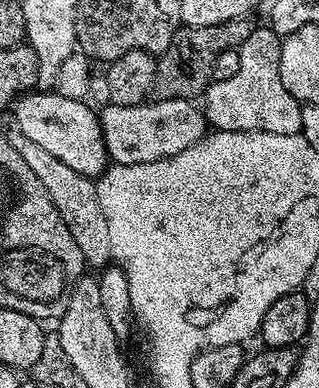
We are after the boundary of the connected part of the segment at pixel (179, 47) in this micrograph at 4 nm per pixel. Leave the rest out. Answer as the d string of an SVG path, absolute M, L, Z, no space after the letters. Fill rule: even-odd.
M245 16L209 26L181 25L170 48L166 53L159 55L152 94L159 100L199 99L212 82L214 60L218 60L222 52L237 49L244 43L246 36L250 36L250 32L254 29L252 20L251 17Z

